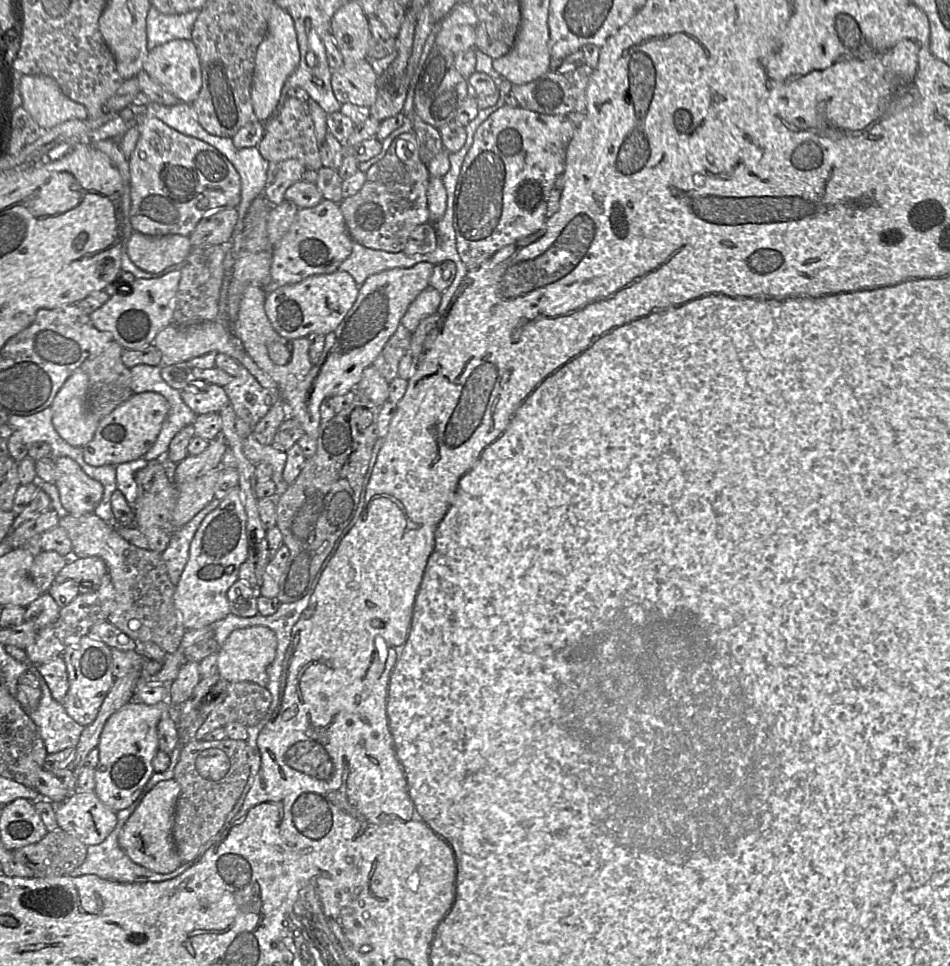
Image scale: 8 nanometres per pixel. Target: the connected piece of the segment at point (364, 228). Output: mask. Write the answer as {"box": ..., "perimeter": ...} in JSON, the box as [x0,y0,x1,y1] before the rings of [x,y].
{"box":[339,133,430,252],"perimeter":[[[415,133],[396,137],[385,156],[366,172],[363,187],[354,195],[343,199],[339,208],[354,242],[364,247],[386,252],[403,252],[411,232],[430,221],[427,189],[430,181],[428,166],[419,157]]]}

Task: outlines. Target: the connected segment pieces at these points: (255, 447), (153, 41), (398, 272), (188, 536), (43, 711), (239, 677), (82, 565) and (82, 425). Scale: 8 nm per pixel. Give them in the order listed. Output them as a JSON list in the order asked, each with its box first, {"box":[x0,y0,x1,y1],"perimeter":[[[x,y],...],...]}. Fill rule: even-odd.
[{"box":[243,435,288,495],"perimeter":[[[251,435],[243,442],[243,453],[254,464],[267,463],[272,467],[272,480],[277,486],[277,495],[283,492],[288,483],[283,479],[283,470],[287,460],[287,453],[277,450],[272,445],[262,445]]]},{"box":[146,5,199,50],"perimeter":[[[152,5],[146,18],[149,50],[172,40],[191,39],[198,13],[199,10],[193,10],[184,14],[166,15]]]},{"box":[285,263,434,437],"perimeter":[[[417,263],[411,268],[395,268],[368,277],[359,287],[353,307],[343,321],[326,335],[317,363],[304,379],[285,395],[288,416],[297,420],[306,435],[317,437],[322,422],[320,405],[324,399],[356,390],[364,370],[373,365],[391,336],[396,332],[408,307],[430,283],[434,265]]]},{"box":[161,499,220,585],"perimeter":[[[213,499],[192,520],[185,526],[177,529],[172,534],[168,546],[162,552],[161,558],[165,565],[167,575],[170,581],[176,585],[179,582],[181,574],[187,564],[189,557],[189,548],[195,533],[205,517],[220,504],[219,499]]]},{"box":[29,682,85,754],"perimeter":[[[42,682],[41,690],[43,697],[29,715],[39,730],[48,754],[75,748],[85,726],[67,714],[63,701],[52,698],[45,682]]]},{"box":[217,626,276,687],"perimeter":[[[253,626],[234,630],[217,651],[217,673],[231,683],[249,681],[266,687],[267,668],[275,658],[276,648],[276,636],[267,627]]]},{"box":[53,557,107,593],"perimeter":[[[100,557],[69,558],[55,577],[53,584],[73,581],[79,587],[80,593],[92,593],[100,587],[107,574],[106,563]]]},{"box":[51,367,103,447],"perimeter":[[[79,367],[65,381],[51,405],[56,432],[73,447],[86,445],[103,418],[89,408],[88,389],[88,376]]]}]

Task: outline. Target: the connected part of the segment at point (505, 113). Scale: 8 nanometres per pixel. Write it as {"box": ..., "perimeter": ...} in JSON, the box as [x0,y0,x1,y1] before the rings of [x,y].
{"box":[453,105,577,270],"perimeter":[[[505,105],[477,128],[454,192],[453,227],[456,247],[468,270],[477,270],[497,251],[528,237],[544,226],[548,219],[548,198],[555,182],[562,178],[566,150],[577,127],[567,116],[539,114]]]}

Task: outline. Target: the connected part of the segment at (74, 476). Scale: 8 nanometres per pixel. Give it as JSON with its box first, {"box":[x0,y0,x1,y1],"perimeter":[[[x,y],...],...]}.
{"box":[54,458,103,516],"perimeter":[[[54,458],[54,462],[58,470],[54,485],[62,508],[75,516],[94,513],[103,498],[103,485],[86,475],[70,458]]]}

